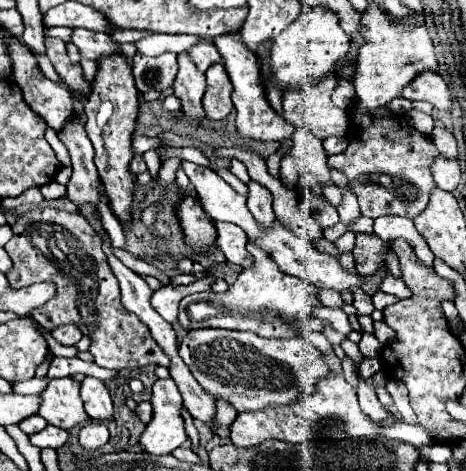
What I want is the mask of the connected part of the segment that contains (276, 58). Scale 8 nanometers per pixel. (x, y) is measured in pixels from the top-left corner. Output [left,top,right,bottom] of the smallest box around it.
[272,7,350,87]

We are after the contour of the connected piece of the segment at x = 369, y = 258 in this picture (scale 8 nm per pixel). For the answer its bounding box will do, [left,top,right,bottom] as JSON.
[352,233,402,277]

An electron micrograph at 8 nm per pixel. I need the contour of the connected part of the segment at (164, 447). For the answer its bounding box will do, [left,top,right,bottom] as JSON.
[140,379,188,455]

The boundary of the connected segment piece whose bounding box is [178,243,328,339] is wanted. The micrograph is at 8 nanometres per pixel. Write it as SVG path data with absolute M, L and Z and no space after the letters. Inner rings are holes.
M248 243L248 251L252 253L254 257L254 267L252 269L244 269L236 283L230 285L224 293L196 293L196 295L188 295L180 301L180 323L184 329L202 329L202 327L220 327L220 329L234 329L234 331L252 331L256 333L258 337L266 337L266 339L290 339L290 337L296 337L300 335L300 329L310 329L306 333L312 333L312 331L322 331L328 321L322 321L318 317L312 315L312 311L320 305L320 299L318 299L318 287L314 287L312 283L308 281L300 281L298 277L292 277L292 275L286 275L286 273L280 273L280 269L272 263L272 259L262 251L262 249L256 249L252 243ZM198 301L210 301L212 305L220 307L220 315L216 317L208 317L208 319L202 319L202 321L196 321L190 317L188 313L188 307L192 303L198 303Z

